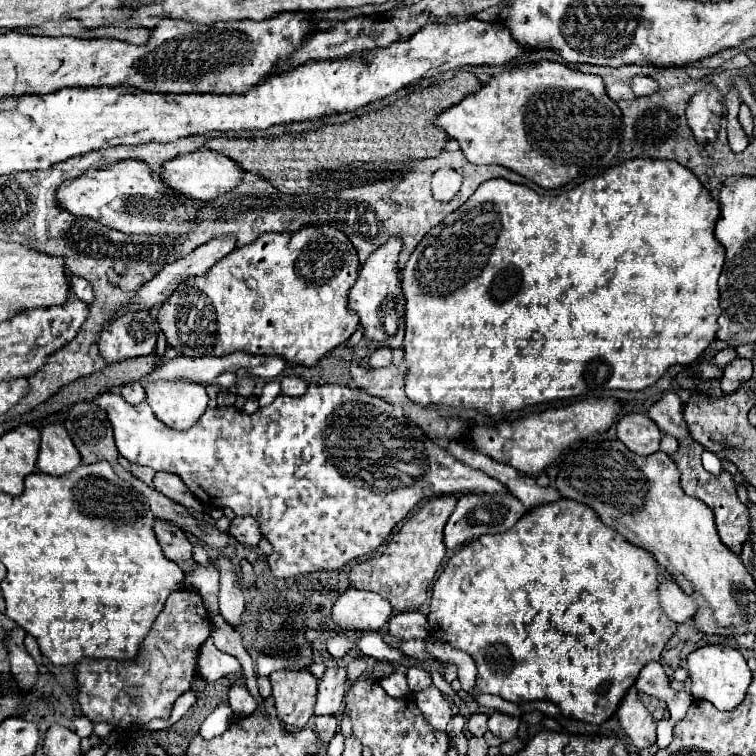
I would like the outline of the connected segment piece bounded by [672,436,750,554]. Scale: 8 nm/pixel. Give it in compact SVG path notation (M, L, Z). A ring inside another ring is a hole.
M690 436L678 440L678 450L672 454L672 460L678 464L678 470L682 474L682 490L688 496L694 496L698 500L702 500L706 506L712 508L714 516L716 516L716 528L720 534L720 540L734 552L740 554L742 552L742 544L746 542L748 534L750 534L750 514L746 504L742 504L736 496L736 484L732 480L732 476L728 472L722 472L722 476L712 476L702 468L700 456L702 456L704 448L700 446L700 442L692 440Z

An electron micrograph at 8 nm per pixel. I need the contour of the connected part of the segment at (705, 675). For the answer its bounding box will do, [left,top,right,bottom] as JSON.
[688,644,752,710]

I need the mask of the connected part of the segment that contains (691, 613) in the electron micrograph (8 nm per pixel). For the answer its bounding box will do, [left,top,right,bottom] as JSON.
[658,580,698,624]

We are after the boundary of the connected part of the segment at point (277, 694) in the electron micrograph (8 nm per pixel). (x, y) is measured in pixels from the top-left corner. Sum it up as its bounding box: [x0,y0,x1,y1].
[270,670,318,728]

